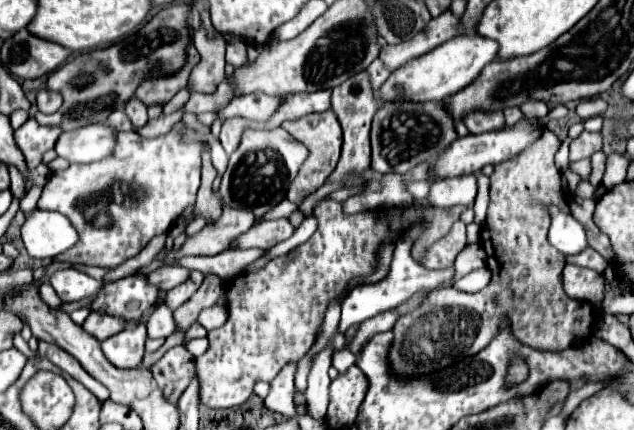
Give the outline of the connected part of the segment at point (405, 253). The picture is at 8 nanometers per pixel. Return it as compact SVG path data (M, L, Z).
M415 225L401 235L400 241L396 243L396 249L394 249L394 259L392 259L388 277L384 277L378 283L360 285L360 287L352 289L352 293L342 303L342 315L340 315L340 323L338 323L338 333L346 333L352 325L362 323L362 321L366 321L366 319L370 319L370 317L374 317L378 313L384 313L388 309L394 309L396 305L400 305L402 301L406 301L412 293L416 293L420 289L434 289L434 287L442 285L442 283L450 283L450 279L454 275L454 269L430 271L430 269L418 265L412 258L412 245L420 236L420 233L422 233L422 226Z

